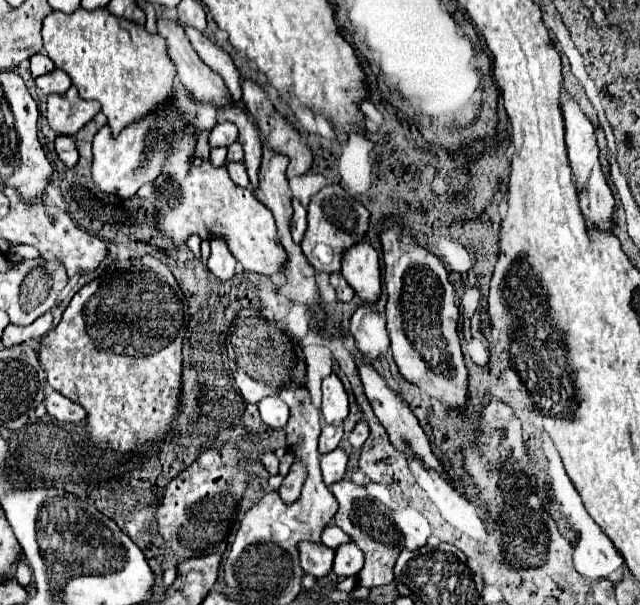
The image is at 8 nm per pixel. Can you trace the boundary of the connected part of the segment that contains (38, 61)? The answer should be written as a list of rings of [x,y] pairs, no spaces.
[[[44,51],[36,53],[34,57],[30,57],[30,71],[32,71],[32,77],[40,77],[44,73],[50,73],[54,69],[54,63],[50,61],[50,57],[44,55]]]

